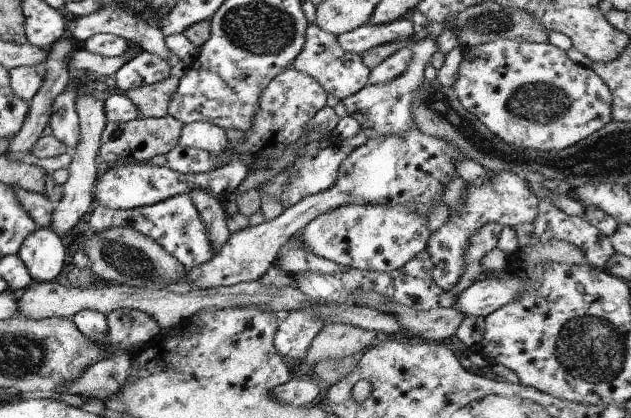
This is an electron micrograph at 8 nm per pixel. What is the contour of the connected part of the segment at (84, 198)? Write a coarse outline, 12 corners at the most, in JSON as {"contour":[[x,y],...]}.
{"contour":[[103,99],[76,101],[80,139],[54,203],[50,229],[63,238],[88,213],[101,135]]}

